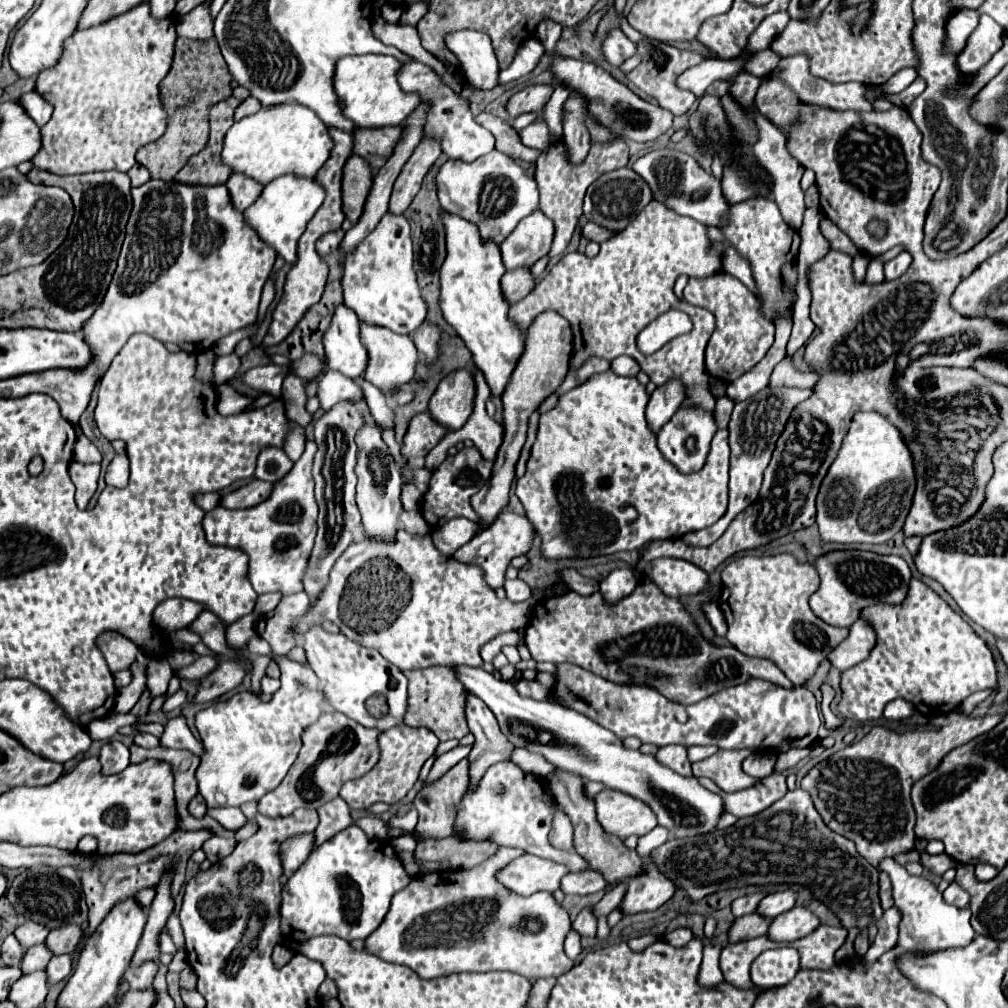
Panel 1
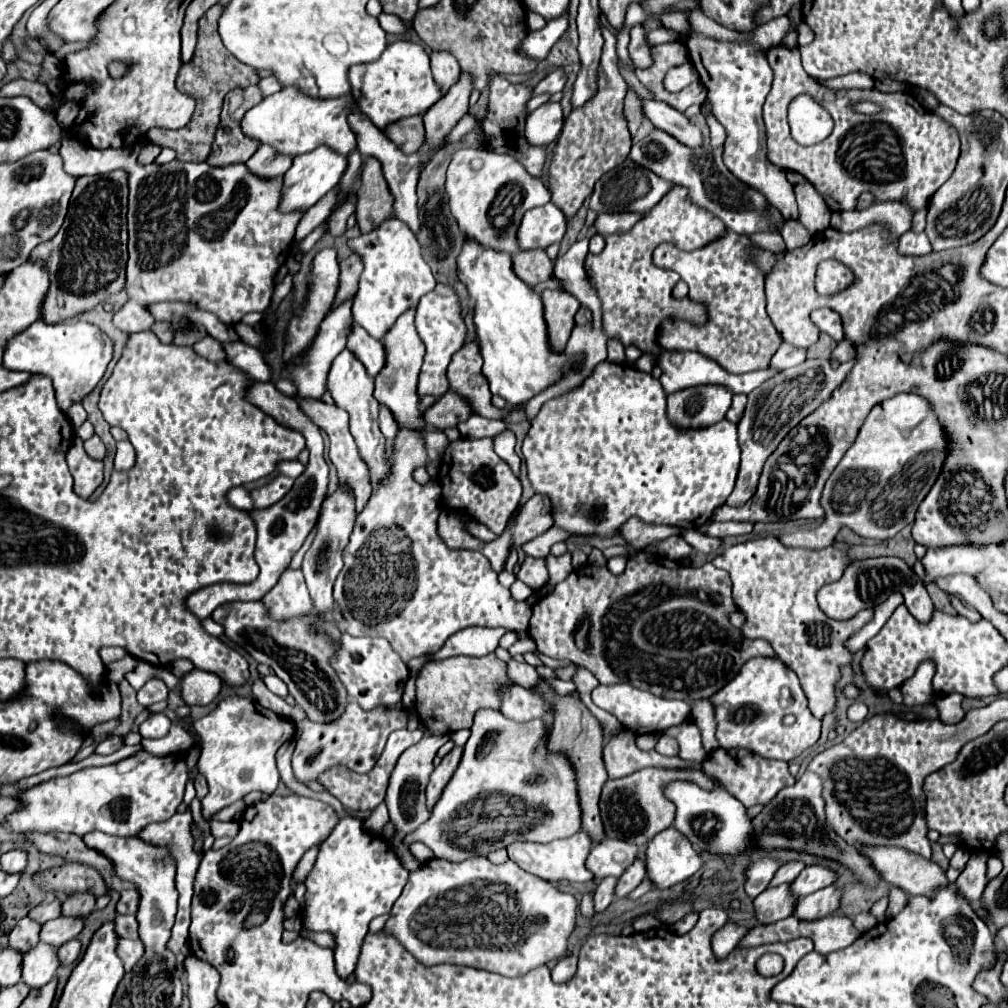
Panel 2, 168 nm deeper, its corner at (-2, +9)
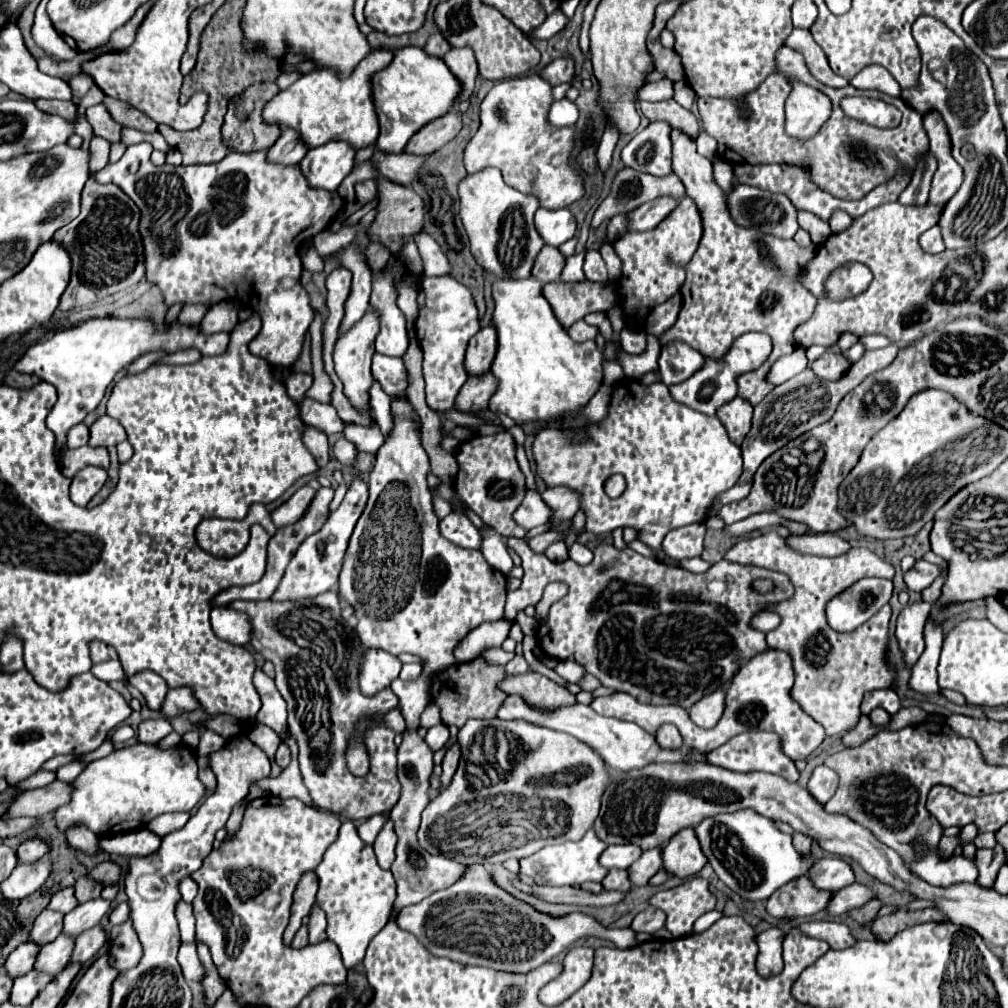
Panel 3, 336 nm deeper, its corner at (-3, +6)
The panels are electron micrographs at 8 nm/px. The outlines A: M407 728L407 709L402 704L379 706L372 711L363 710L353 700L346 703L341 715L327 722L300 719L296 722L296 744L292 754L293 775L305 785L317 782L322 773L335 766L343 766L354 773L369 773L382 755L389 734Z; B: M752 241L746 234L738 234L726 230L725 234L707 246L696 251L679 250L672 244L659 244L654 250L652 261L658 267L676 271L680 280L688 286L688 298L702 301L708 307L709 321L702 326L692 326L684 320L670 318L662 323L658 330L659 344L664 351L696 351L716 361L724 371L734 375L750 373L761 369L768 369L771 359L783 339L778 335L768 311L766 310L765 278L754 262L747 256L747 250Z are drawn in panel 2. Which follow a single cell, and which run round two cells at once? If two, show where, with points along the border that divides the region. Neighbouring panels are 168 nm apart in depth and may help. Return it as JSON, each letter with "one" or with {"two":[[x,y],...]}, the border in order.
{"A":"one","B":"one"}

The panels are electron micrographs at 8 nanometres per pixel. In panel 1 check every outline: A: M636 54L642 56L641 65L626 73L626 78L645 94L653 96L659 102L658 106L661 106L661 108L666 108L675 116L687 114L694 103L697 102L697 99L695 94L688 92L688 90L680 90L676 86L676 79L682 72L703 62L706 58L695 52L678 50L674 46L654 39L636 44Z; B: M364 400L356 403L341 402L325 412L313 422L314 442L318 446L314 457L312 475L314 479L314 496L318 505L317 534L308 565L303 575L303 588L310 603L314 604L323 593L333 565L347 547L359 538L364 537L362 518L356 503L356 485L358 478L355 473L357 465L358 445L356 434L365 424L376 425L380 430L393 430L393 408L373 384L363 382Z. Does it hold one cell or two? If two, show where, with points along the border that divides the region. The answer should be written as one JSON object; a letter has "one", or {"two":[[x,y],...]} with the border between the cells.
{"A":"one","B":{"two":[[365,398],[370,411],[375,424]]}}

